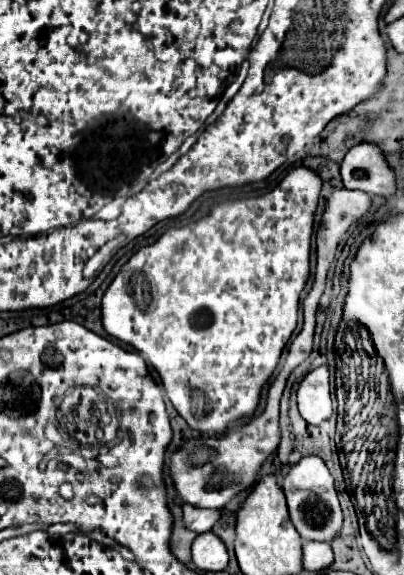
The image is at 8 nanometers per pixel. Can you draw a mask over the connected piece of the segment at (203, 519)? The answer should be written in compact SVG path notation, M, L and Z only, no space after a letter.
M185 504L183 512L185 512L185 526L197 534L211 530L213 524L221 518L221 510L217 508L199 508L199 506Z

